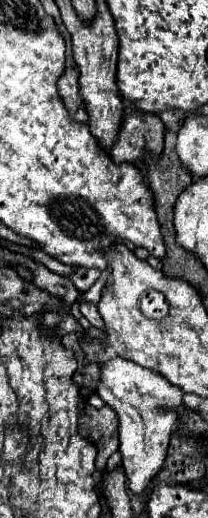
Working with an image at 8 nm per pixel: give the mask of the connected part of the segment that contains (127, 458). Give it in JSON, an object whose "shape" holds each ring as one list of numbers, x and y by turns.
{"shape":[[113,358,101,364,101,378,97,384,97,396,117,412,119,418,119,452,123,456,123,470,129,488,141,494,151,478,161,470,173,426,177,422,175,410,183,406,183,390,167,382,161,374,147,368,139,368,131,360]]}

